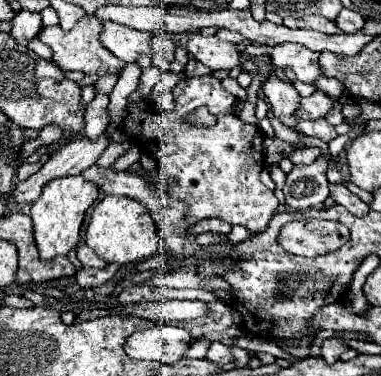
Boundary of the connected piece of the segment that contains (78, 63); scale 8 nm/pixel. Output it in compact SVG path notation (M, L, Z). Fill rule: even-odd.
M84 16L68 32L64 32L60 26L48 26L42 28L42 34L38 38L54 50L54 64L58 64L62 70L80 70L84 74L98 74L98 76L106 76L106 74L120 76L126 62L118 60L108 48L102 46L100 34L102 34L102 22L96 16Z

